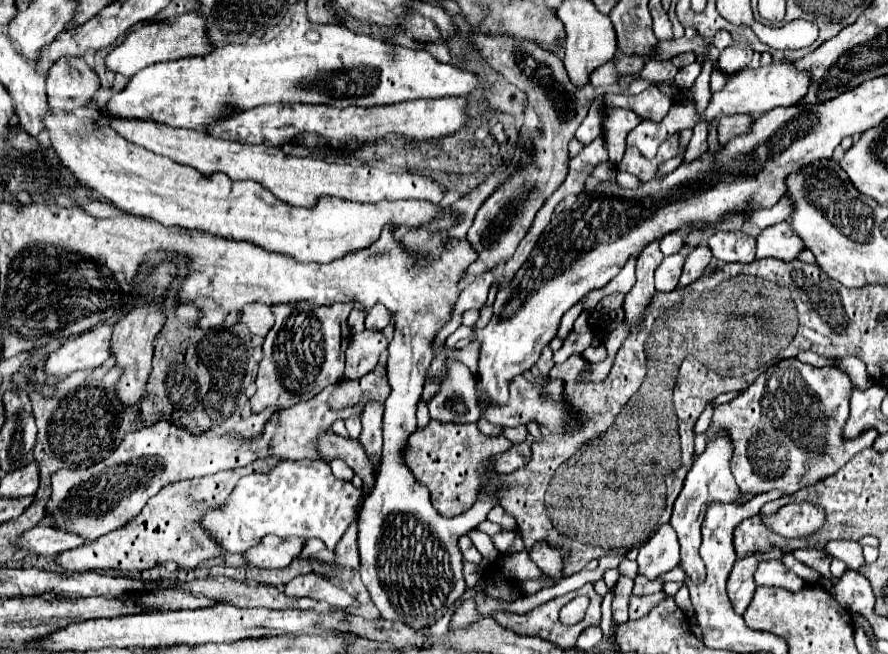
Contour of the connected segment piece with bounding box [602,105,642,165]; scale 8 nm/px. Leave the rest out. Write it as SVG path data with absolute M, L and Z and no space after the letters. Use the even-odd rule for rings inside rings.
M604 105L604 117L602 117L602 129L604 129L604 143L608 149L608 161L612 165L618 165L624 149L626 149L626 135L642 121L634 111L610 107Z

